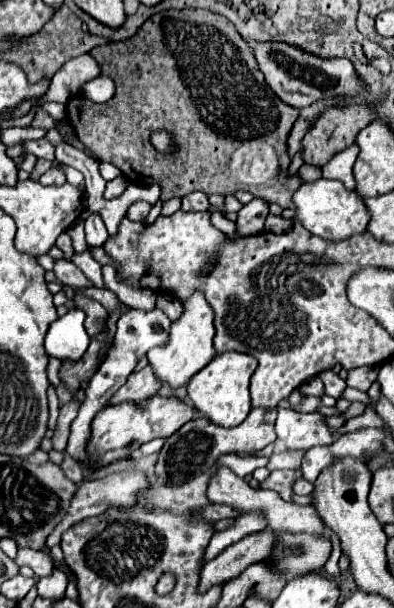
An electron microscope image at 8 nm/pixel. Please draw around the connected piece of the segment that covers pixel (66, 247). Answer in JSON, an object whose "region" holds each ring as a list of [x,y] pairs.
{"region":[[[62,233],[62,237],[58,237],[56,241],[56,247],[64,253],[64,259],[70,259],[74,255],[74,249],[72,249],[72,239],[68,233]]]}

